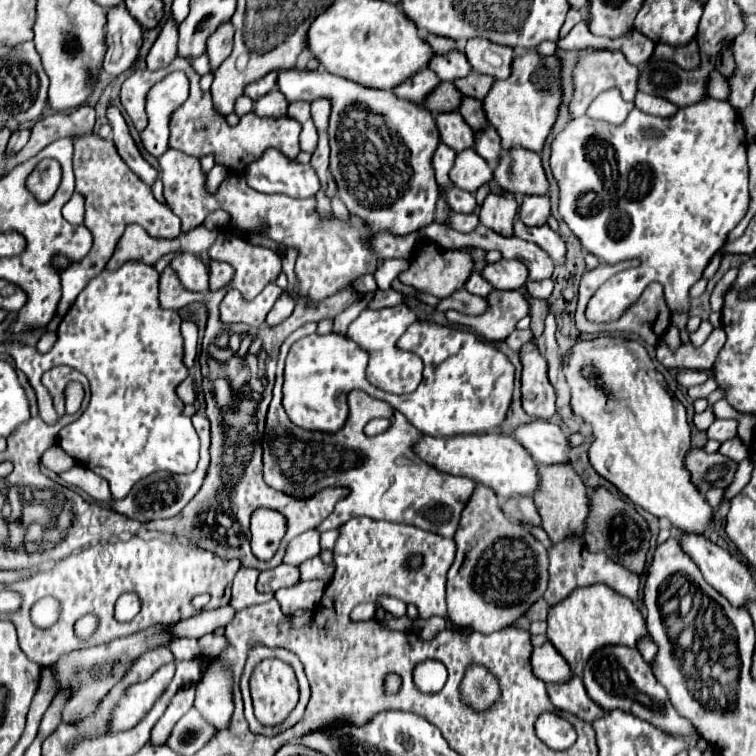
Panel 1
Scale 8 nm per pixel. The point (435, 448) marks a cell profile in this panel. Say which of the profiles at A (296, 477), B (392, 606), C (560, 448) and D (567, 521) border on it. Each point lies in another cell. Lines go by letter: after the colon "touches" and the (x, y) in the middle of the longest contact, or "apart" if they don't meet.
A: touches (437, 468)
B: apart
C: touches (525, 449)
D: touches (539, 480)

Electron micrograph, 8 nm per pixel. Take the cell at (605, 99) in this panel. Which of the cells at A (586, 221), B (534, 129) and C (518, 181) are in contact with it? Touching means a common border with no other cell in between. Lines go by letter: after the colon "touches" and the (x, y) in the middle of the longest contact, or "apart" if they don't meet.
A: touches (609, 122)
B: apart
C: apart

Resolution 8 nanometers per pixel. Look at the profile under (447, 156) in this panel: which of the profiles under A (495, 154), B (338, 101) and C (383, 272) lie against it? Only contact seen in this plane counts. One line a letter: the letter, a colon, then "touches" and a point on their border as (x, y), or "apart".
A: apart
B: touches (432, 166)
C: apart

